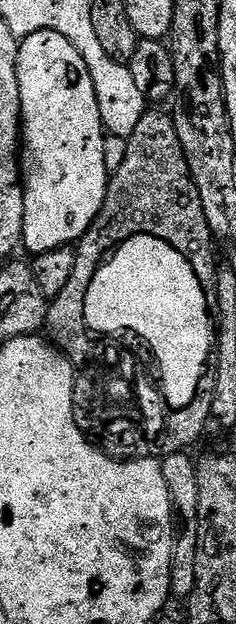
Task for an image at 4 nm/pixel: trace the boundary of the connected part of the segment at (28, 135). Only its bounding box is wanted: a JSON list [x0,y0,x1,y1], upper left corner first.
[18,30,110,257]

